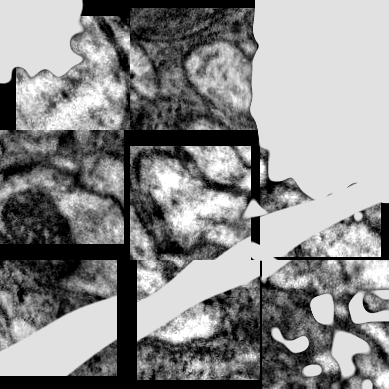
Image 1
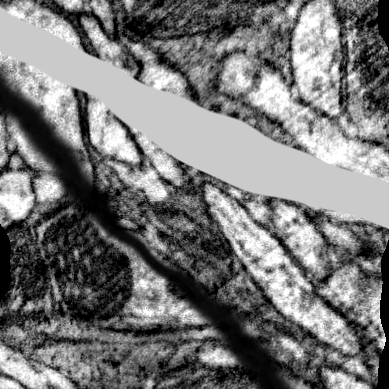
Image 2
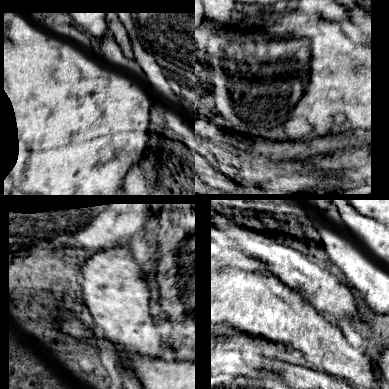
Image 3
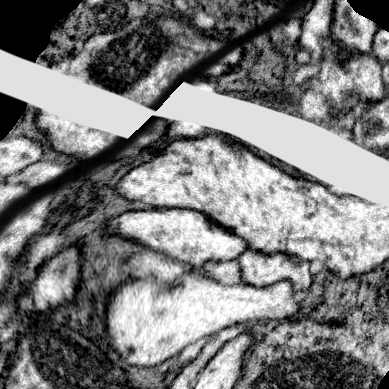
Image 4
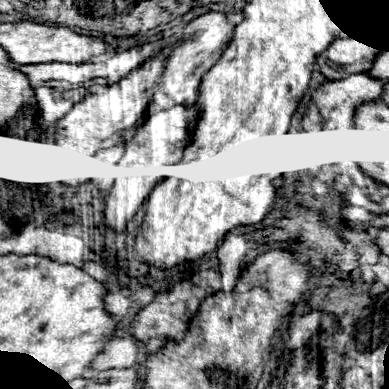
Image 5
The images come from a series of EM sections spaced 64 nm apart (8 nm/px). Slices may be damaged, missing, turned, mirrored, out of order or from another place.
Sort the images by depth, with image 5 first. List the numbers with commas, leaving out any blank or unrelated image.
5, 4, 1, 2, 3

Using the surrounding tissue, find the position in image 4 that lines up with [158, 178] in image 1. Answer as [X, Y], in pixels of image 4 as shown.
[153, 183]

